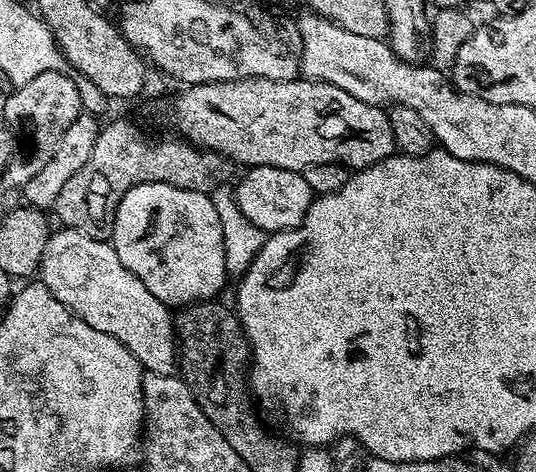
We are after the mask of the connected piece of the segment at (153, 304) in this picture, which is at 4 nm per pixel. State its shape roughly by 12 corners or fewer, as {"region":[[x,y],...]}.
{"region":[[60,227],[38,279],[147,372],[177,368],[177,324],[108,241]]}

